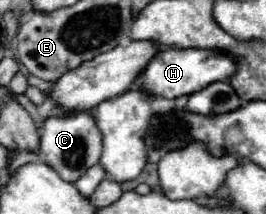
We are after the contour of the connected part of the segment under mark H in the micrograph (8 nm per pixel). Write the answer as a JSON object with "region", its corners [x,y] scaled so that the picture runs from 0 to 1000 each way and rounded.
{"region":[[[605,229],[553,304],[553,322],[515,369],[508,407],[545,416],[560,444],[658,463],[673,444],[718,444],[756,425],[771,397],[808,379],[846,379],[876,350],[876,266],[846,266],[846,248],[816,248],[793,229]]]}

